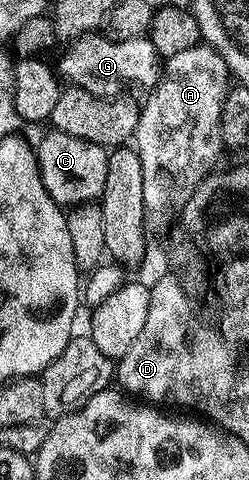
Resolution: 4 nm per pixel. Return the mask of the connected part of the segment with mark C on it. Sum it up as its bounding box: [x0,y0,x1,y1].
[37,132,108,207]

